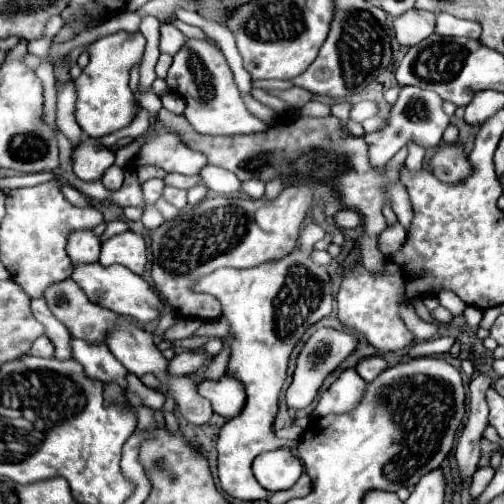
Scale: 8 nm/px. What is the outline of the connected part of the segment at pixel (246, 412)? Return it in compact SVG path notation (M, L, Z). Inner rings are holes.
M316 223L304 225L298 247L284 259L272 259L260 267L230 269L222 267L204 275L192 285L196 293L216 295L222 303L222 313L230 321L230 363L228 371L246 387L246 405L242 413L230 419L218 435L218 479L222 491L242 501L268 499L268 491L252 475L252 461L262 451L287 447L295 449L298 441L274 437L274 417L278 411L278 395L286 379L288 357L304 331L330 315L332 311L332 281L326 267L312 261L314 243L324 231Z

